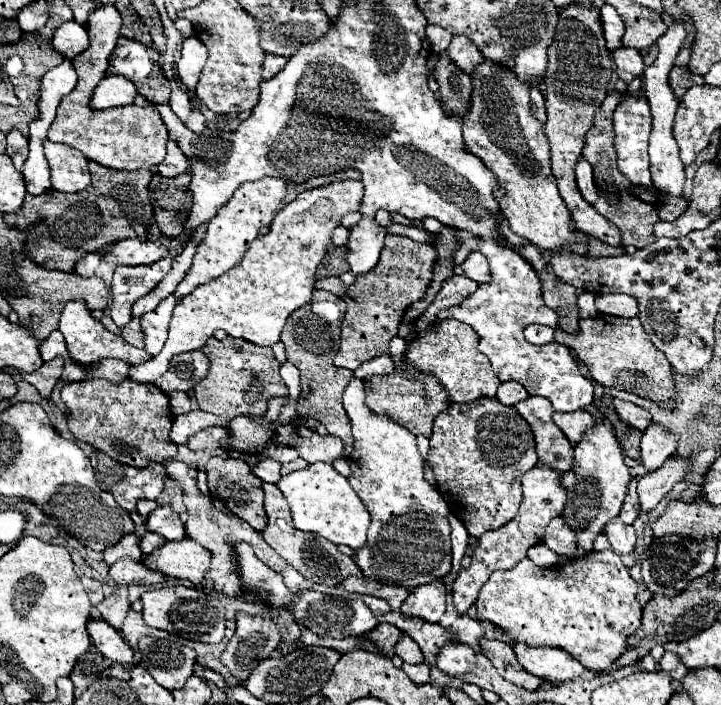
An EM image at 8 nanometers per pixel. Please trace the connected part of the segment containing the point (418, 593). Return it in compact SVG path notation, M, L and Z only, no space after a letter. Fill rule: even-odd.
M435 580L429 584L423 584L405 598L401 610L405 614L415 614L425 618L427 622L437 622L445 614L445 596L447 588L443 580Z

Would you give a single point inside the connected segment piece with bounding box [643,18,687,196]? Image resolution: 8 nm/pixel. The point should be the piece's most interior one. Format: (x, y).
(666, 167)

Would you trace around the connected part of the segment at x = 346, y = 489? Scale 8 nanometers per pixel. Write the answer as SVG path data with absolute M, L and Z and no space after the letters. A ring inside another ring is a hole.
M315 462L303 470L291 472L277 482L285 500L291 508L291 520L297 530L317 532L333 544L345 544L353 550L363 548L367 528L369 528L369 512L363 502L355 496L347 478L343 478L331 464Z

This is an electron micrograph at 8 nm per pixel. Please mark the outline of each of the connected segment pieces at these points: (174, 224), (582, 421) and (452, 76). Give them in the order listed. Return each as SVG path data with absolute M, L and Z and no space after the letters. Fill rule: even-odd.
M185 172L177 178L163 178L155 174L149 184L149 200L153 204L157 226L169 240L179 238L185 230L185 222L193 206L189 182L191 174Z
M575 410L571 414L553 412L553 422L563 430L571 444L577 444L583 438L583 432L595 424L595 418L587 410Z
M447 52L439 54L439 60L435 64L435 80L439 84L439 96L443 108L453 112L453 118L459 118L471 102L471 78L467 72L463 72L459 66L451 64L451 58Z

